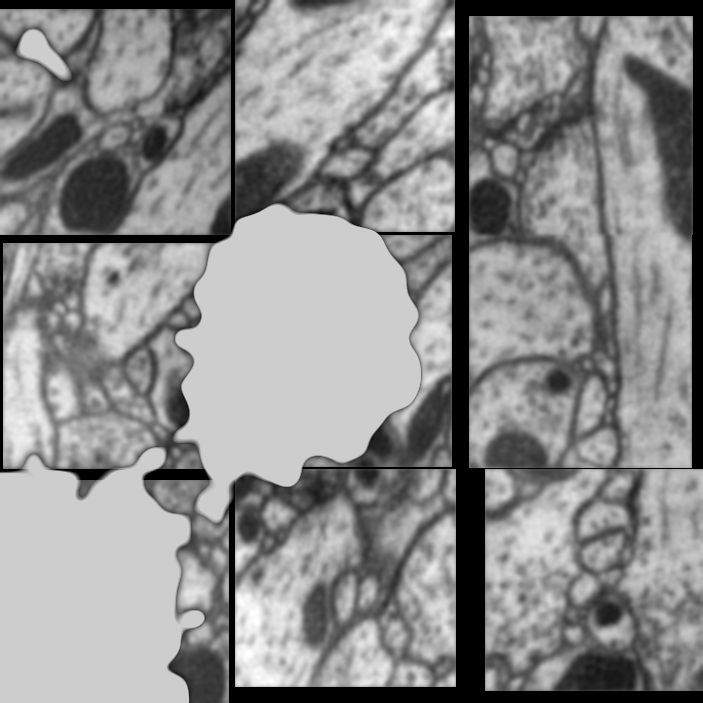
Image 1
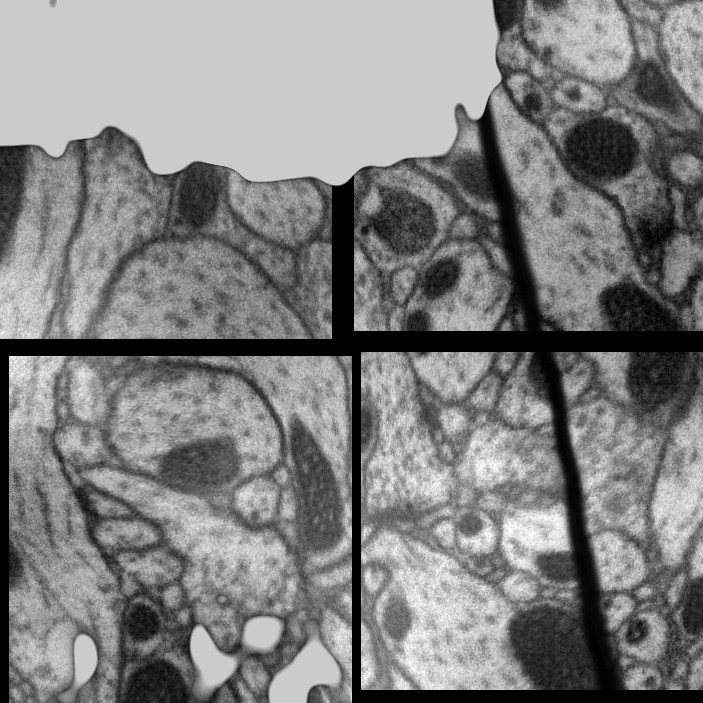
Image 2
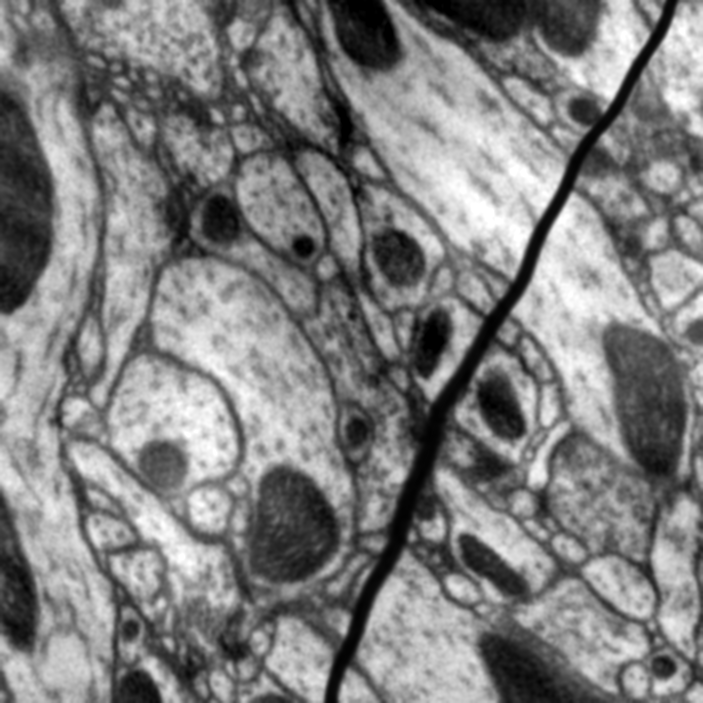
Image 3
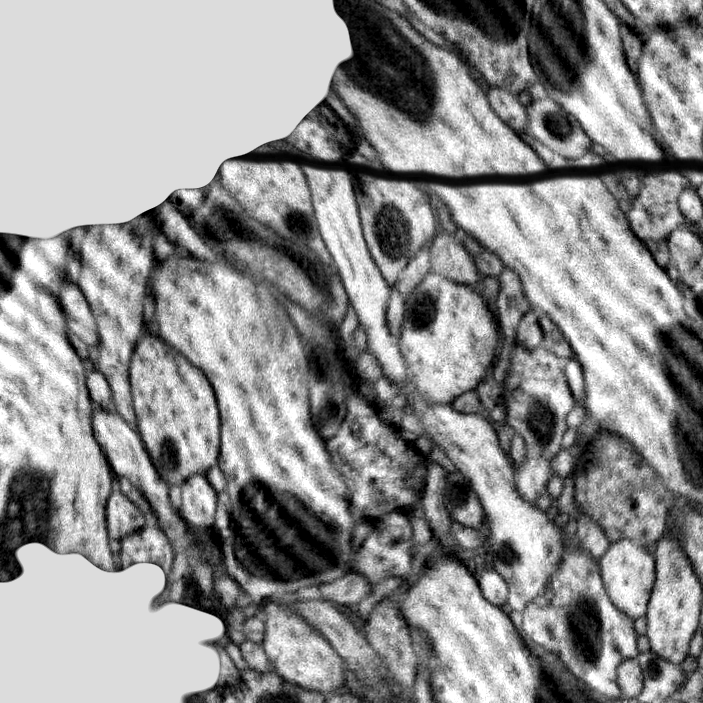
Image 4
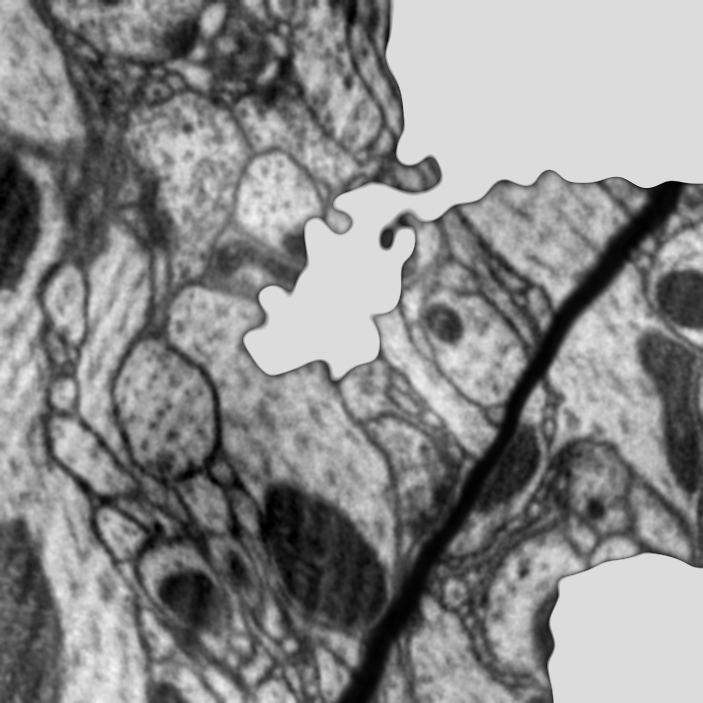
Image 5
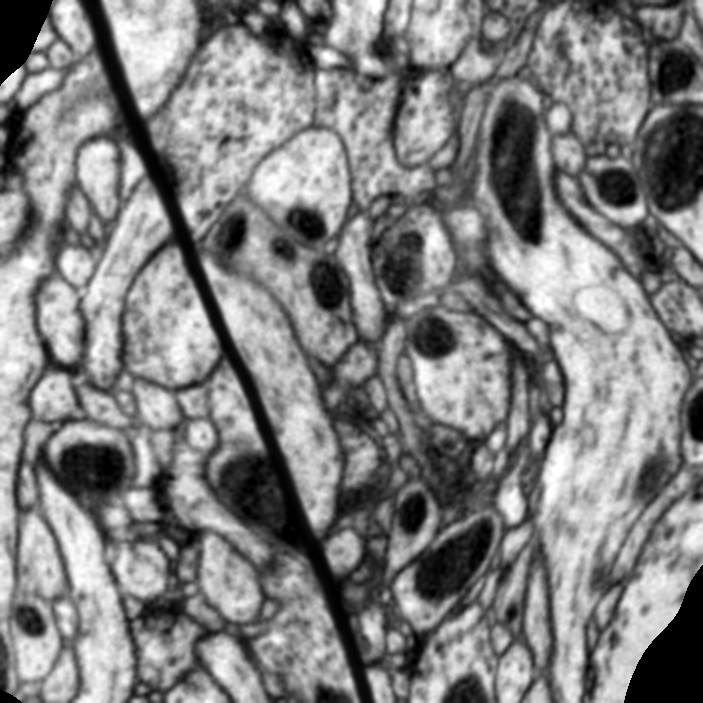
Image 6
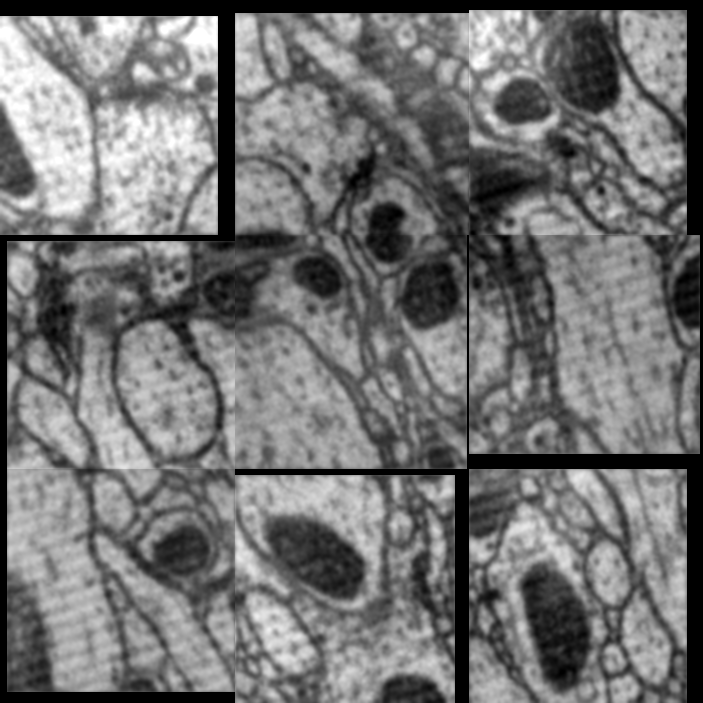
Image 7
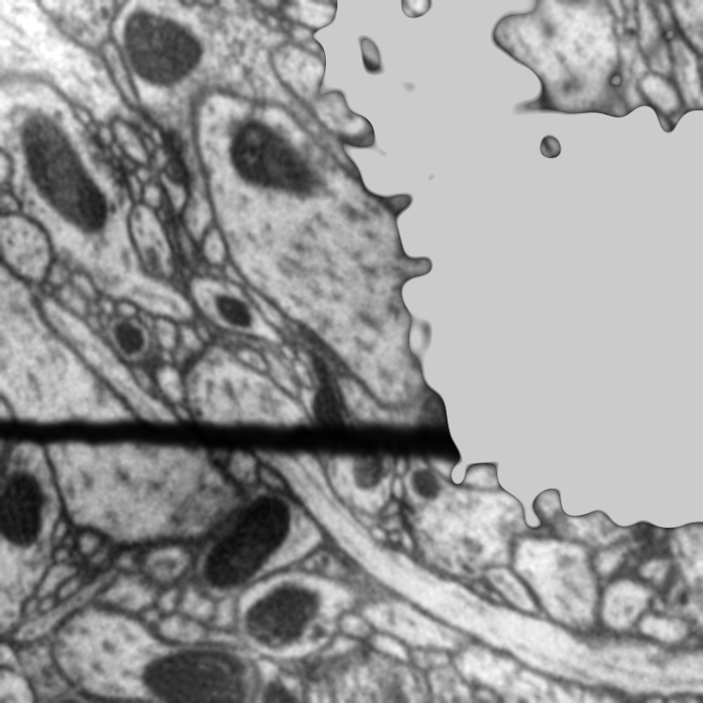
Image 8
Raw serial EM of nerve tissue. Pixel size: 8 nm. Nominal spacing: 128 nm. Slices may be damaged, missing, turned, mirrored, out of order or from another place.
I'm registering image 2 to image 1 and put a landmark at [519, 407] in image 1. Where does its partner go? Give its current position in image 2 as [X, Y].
[199, 417]

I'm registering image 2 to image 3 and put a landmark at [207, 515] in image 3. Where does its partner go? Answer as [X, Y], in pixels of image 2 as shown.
[253, 501]

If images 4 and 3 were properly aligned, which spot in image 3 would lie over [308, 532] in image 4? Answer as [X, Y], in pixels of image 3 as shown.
[330, 537]

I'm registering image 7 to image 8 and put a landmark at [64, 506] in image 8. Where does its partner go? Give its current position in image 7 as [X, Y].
[666, 272]

